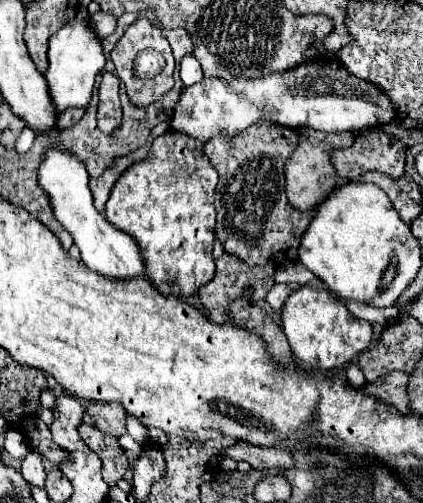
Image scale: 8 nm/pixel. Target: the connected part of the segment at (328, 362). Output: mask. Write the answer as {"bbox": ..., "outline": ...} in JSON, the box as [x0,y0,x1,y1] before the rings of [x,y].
{"bbox":[281,286,373,372],"outline":[[[299,286],[283,306],[281,324],[293,354],[313,370],[331,372],[345,368],[345,364],[351,362],[351,358],[355,358],[359,352],[367,350],[373,340],[371,324],[351,316],[345,304],[337,300],[327,288]]]}

